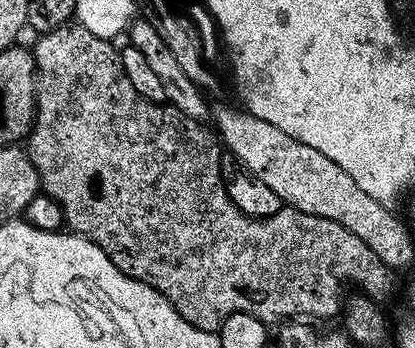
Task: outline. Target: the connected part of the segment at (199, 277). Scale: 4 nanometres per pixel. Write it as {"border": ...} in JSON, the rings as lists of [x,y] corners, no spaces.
{"border":[[[71,21],[63,25],[62,27],[57,27],[51,31],[41,32],[37,36],[38,39],[32,46],[32,54],[34,56],[34,66],[36,68],[36,90],[34,92],[34,126],[30,128],[30,134],[28,136],[28,150],[30,153],[30,160],[32,165],[36,167],[36,173],[38,174],[38,181],[41,190],[48,197],[52,197],[60,205],[60,209],[64,209],[64,217],[66,218],[66,227],[69,228],[71,232],[75,235],[82,235],[90,243],[95,243],[100,249],[104,249],[104,253],[112,261],[112,265],[116,265],[116,269],[120,273],[124,273],[128,277],[132,277],[136,281],[140,281],[144,285],[148,285],[152,289],[156,289],[159,293],[164,296],[165,299],[169,301],[176,309],[176,313],[180,313],[180,317],[184,317],[184,321],[191,323],[193,327],[198,331],[212,331],[217,332],[222,326],[222,322],[230,316],[232,313],[248,313],[252,317],[262,320],[263,323],[270,325],[273,324],[273,319],[278,319],[277,321],[290,321],[295,317],[309,317],[311,320],[314,319],[330,319],[339,314],[344,306],[344,294],[342,295],[342,290],[345,289],[346,283],[355,283],[360,289],[361,294],[365,295],[368,299],[373,299],[375,301],[383,301],[394,291],[394,283],[390,280],[390,275],[392,275],[391,268],[388,268],[382,264],[380,257],[376,257],[376,253],[372,253],[372,249],[368,249],[368,245],[364,245],[364,241],[360,241],[360,237],[356,237],[356,233],[348,233],[348,229],[344,229],[344,225],[336,225],[336,221],[328,221],[328,217],[316,217],[312,213],[300,213],[294,207],[283,206],[281,211],[272,213],[268,217],[261,219],[260,217],[252,217],[248,213],[244,213],[240,209],[236,209],[236,205],[232,205],[232,197],[228,197],[226,192],[226,186],[222,180],[222,160],[224,158],[223,148],[220,146],[219,140],[216,138],[215,132],[211,130],[205,122],[188,117],[180,109],[171,107],[169,102],[164,103],[153,103],[148,101],[144,97],[140,97],[140,93],[136,93],[135,87],[132,85],[132,81],[128,81],[128,76],[124,74],[124,65],[122,64],[122,56],[120,54],[119,48],[115,46],[111,40],[101,39],[96,37],[96,33],[88,33],[88,29],[84,29],[81,23],[77,21]]]}

